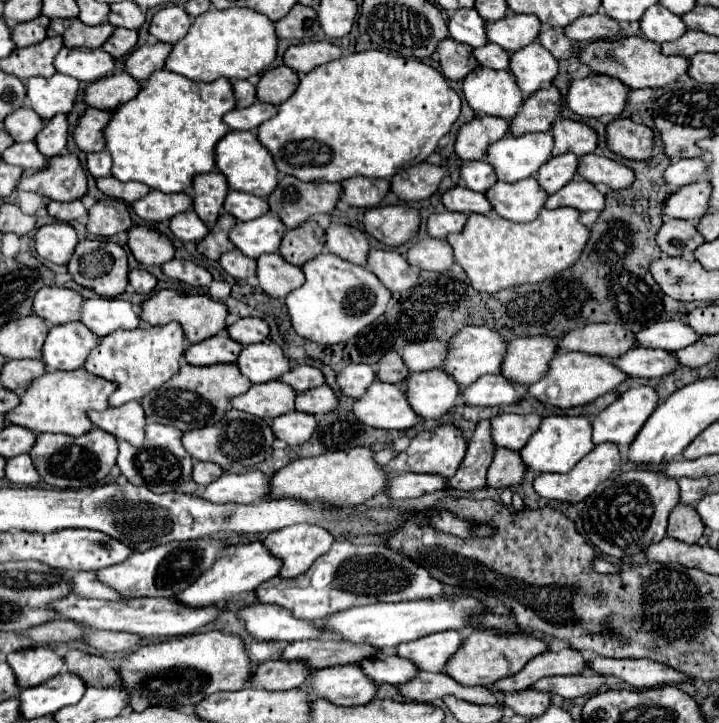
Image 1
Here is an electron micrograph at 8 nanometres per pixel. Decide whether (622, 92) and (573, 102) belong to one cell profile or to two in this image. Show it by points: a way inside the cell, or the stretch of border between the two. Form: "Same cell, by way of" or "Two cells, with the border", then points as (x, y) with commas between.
Same cell, by way of (620, 96)

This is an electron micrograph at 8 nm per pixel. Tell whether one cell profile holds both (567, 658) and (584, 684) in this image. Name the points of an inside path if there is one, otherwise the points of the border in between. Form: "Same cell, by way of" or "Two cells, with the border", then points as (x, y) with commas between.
Two cells, with the border (530, 689), (530, 687), (541, 678), (556, 675), (575, 675), (582, 673)

